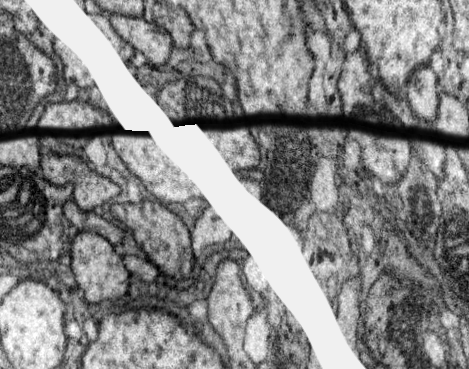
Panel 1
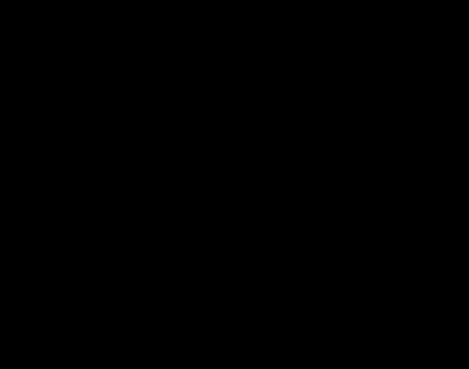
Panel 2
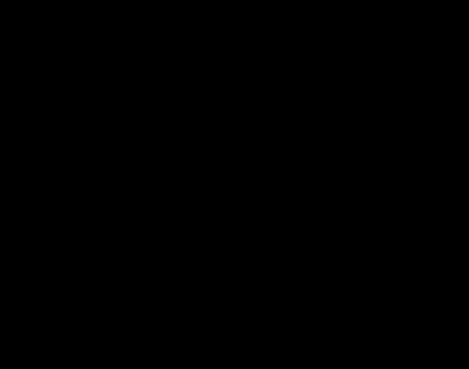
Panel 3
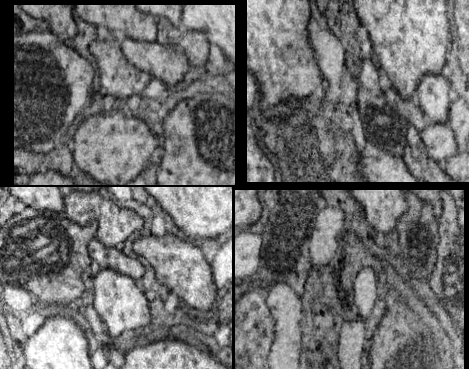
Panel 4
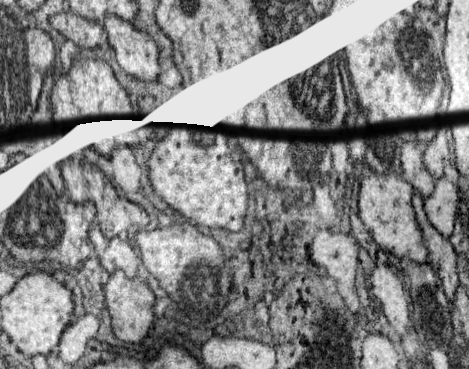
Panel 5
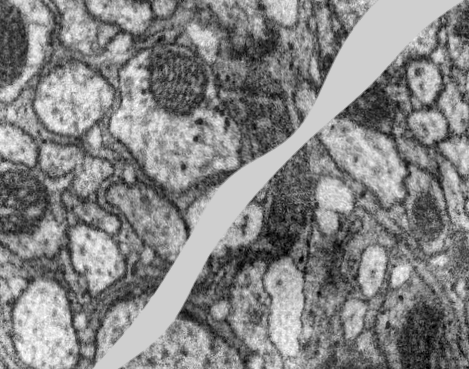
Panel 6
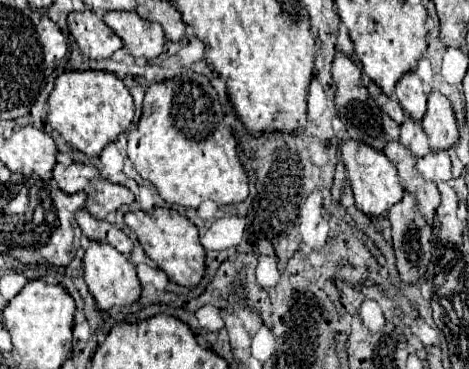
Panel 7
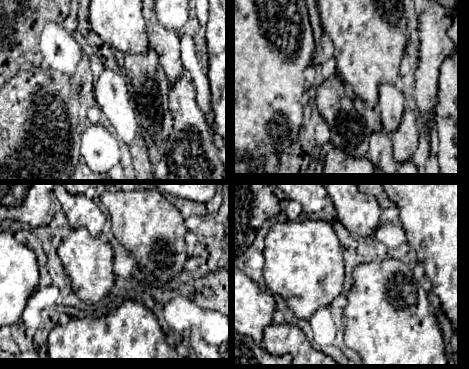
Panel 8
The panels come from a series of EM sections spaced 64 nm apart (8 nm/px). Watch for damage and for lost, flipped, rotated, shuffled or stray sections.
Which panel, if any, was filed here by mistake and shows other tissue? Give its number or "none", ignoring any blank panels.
none

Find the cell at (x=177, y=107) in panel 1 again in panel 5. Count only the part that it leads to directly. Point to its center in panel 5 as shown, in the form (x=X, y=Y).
(x=193, y=170)

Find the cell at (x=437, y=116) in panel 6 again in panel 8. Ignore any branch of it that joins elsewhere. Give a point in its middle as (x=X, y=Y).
(x=380, y=152)

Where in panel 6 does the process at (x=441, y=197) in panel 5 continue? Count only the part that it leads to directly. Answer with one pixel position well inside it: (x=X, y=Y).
(x=458, y=150)

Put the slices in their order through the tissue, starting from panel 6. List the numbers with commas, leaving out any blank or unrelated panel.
6, 4, 1, 7, 8, 5

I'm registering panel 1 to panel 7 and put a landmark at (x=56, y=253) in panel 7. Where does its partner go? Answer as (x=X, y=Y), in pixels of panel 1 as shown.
(x=45, y=248)

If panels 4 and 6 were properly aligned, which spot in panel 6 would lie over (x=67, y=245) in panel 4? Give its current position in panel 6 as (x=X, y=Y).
(x=42, y=200)

